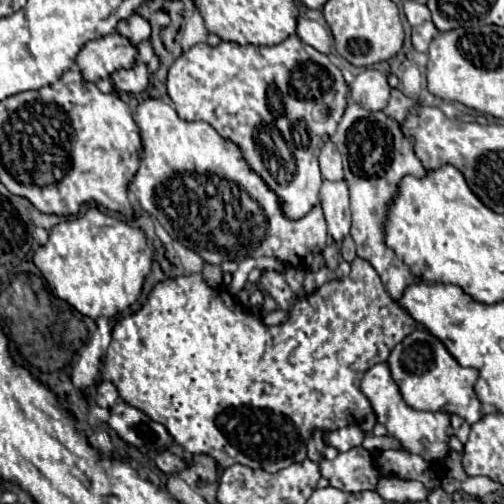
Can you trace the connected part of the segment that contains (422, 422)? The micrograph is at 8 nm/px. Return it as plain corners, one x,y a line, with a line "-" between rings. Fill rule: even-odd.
386,362
372,366
364,374
360,390
370,400
376,420
386,426
388,436
400,442
400,450
418,454
426,462
430,462
434,470
442,470
444,458
448,454
448,428
450,428
450,416
446,412
418,412
406,406
406,402
400,398
400,390
392,380

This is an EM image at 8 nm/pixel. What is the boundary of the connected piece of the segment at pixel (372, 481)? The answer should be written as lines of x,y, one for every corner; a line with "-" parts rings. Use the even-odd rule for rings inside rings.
360,446
340,452
334,460
322,460
320,472
334,488
344,492
374,490
378,482
378,470
372,454

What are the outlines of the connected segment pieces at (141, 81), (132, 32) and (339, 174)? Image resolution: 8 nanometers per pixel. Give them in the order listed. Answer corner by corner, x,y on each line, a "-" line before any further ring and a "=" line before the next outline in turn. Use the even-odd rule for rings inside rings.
138,62
130,70
118,70
112,74
112,82
116,90
124,90
130,94
140,94
148,88
148,70
144,62
=
132,14
132,18
126,18
124,22
118,22
116,32
130,38
134,44
140,44
142,40
150,38
150,24
140,14
=
330,140
322,146
318,160
320,160
320,170
322,170
322,176
324,176
326,180
342,180
342,178
344,178
340,152
336,150
336,146
334,146

